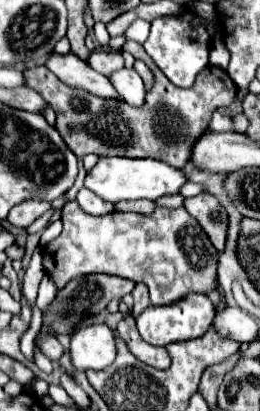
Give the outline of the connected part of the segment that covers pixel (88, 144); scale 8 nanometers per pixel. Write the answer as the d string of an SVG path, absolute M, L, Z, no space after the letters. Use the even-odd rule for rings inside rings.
M128 40L122 50L145 62L155 75L155 85L147 93L145 107L131 107L125 101L99 99L87 91L71 89L65 83L59 83L59 79L55 79L55 75L51 75L45 65L23 71L25 87L37 91L55 109L55 129L63 135L63 141L77 157L85 157L87 153L95 153L101 157L151 157L181 169L189 161L195 137L199 137L207 129L211 113L219 107L231 105L237 95L237 87L227 71L215 65L207 65L203 71L199 71L191 87L181 89L171 85L163 71L155 67L142 44Z

